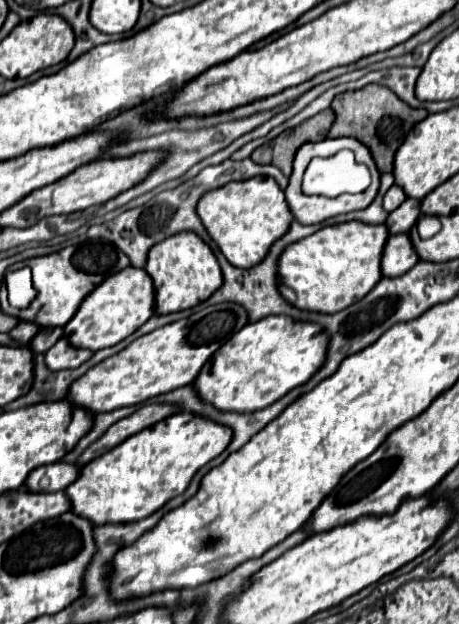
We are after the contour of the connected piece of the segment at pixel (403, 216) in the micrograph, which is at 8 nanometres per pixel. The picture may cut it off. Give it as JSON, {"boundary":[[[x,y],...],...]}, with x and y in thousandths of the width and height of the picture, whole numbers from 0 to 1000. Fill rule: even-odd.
{"boundary":[[[887,319],[874,332],[865,332],[847,348],[843,348],[843,364],[847,364],[847,373],[852,377],[865,377],[865,373],[891,373],[904,361],[908,361],[908,351],[917,345],[913,338],[913,319]]]}

